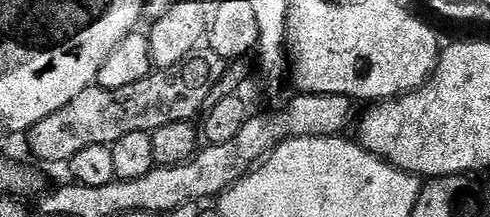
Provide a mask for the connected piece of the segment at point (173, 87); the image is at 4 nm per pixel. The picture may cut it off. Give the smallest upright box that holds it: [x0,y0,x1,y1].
[26,46,226,164]

